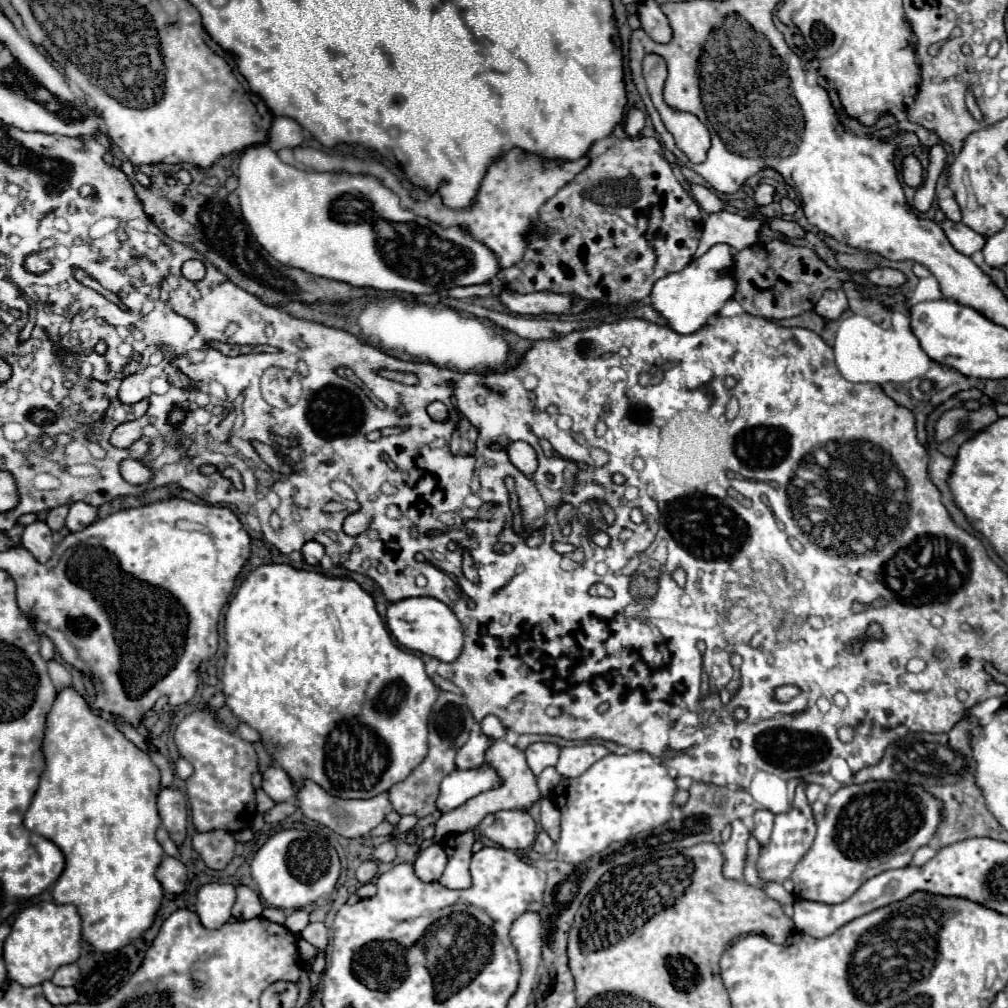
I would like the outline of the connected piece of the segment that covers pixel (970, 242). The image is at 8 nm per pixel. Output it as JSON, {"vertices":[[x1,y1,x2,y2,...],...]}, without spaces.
{"vertices":[[943,220,941,228,945,230,949,242,953,244,953,248,965,256,971,256,975,252,979,252,983,248,985,238,981,234,975,234,975,230,971,230,969,226,963,226,961,222,951,222,951,220]]}

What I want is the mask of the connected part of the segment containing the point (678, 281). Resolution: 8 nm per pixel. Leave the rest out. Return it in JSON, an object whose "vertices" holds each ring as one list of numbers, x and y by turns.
{"vertices":[[727,244,711,246,699,260,693,260,683,270,667,274,665,278,661,278,653,284,653,290,649,294,653,310,667,320,671,330,675,330,679,334,697,332,733,296,735,280,733,280,733,276,729,276,731,268,733,268,731,248]]}

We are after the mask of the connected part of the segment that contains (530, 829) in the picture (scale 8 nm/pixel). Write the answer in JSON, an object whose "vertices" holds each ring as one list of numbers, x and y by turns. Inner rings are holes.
{"vertices":[[501,810,483,818,477,826,479,834,507,850,525,850,535,842,535,822,527,812]]}

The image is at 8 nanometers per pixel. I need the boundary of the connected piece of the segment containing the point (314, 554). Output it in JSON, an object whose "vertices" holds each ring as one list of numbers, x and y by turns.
{"vertices":[[309,540,309,542,305,542,305,544,303,544,301,554,303,554,303,560,305,560,307,564,317,566,317,564,319,564,319,560,321,560,321,556,325,554,325,550,323,550,323,546,321,546,319,542]]}

